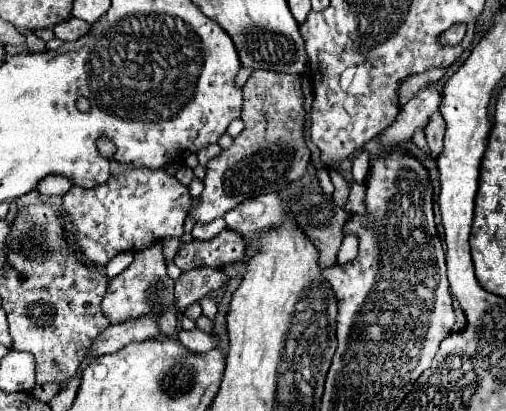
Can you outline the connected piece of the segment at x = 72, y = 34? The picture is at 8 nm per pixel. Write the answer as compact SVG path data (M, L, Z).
M69 18L69 20L61 22L61 24L57 24L57 26L53 28L53 32L55 32L57 38L69 42L69 40L77 40L77 38L81 38L83 34L87 34L89 28L91 28L89 22L77 20L77 18Z

